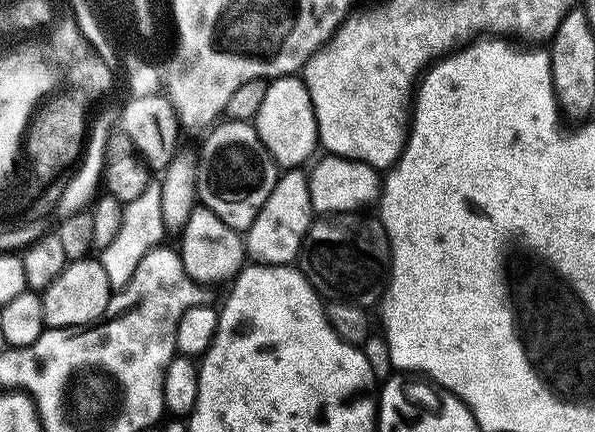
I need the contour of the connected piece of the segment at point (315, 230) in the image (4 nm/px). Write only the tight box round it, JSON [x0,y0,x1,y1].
[296,212,390,308]

